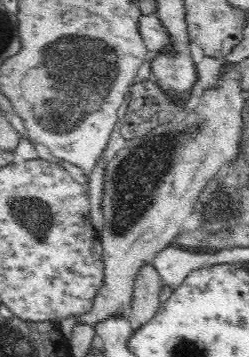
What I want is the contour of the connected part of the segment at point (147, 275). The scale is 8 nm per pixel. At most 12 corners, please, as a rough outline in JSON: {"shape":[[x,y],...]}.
{"shape":[[143,266],[132,306],[123,312],[139,328],[160,310],[166,286],[155,266]]}

